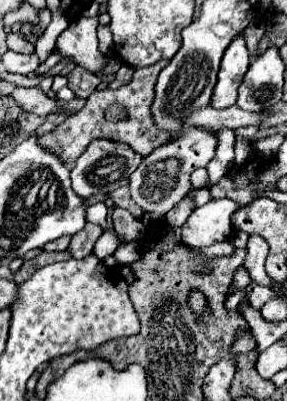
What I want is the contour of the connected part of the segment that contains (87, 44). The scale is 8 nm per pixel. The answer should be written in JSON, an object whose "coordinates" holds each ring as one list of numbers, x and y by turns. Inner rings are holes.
{"coordinates":[[81,16,57,38,57,50,63,56,73,56,73,62,89,72,97,72,105,64,105,56,97,50,97,26,99,20,95,16]]}

